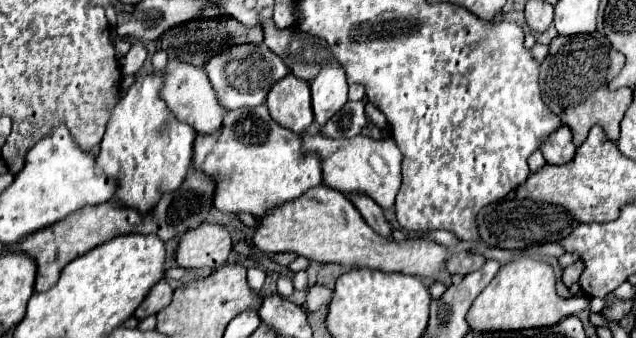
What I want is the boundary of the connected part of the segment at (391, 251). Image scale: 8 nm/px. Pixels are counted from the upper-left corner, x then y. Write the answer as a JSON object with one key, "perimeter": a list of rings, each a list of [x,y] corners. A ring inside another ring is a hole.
{"perimeter":[[[316,186],[304,196],[270,210],[260,218],[254,234],[254,246],[262,252],[294,252],[316,262],[334,262],[348,268],[376,268],[382,272],[414,274],[428,280],[440,280],[446,270],[448,248],[430,238],[408,236],[402,242],[376,234],[352,206],[352,202],[338,190]]]}

